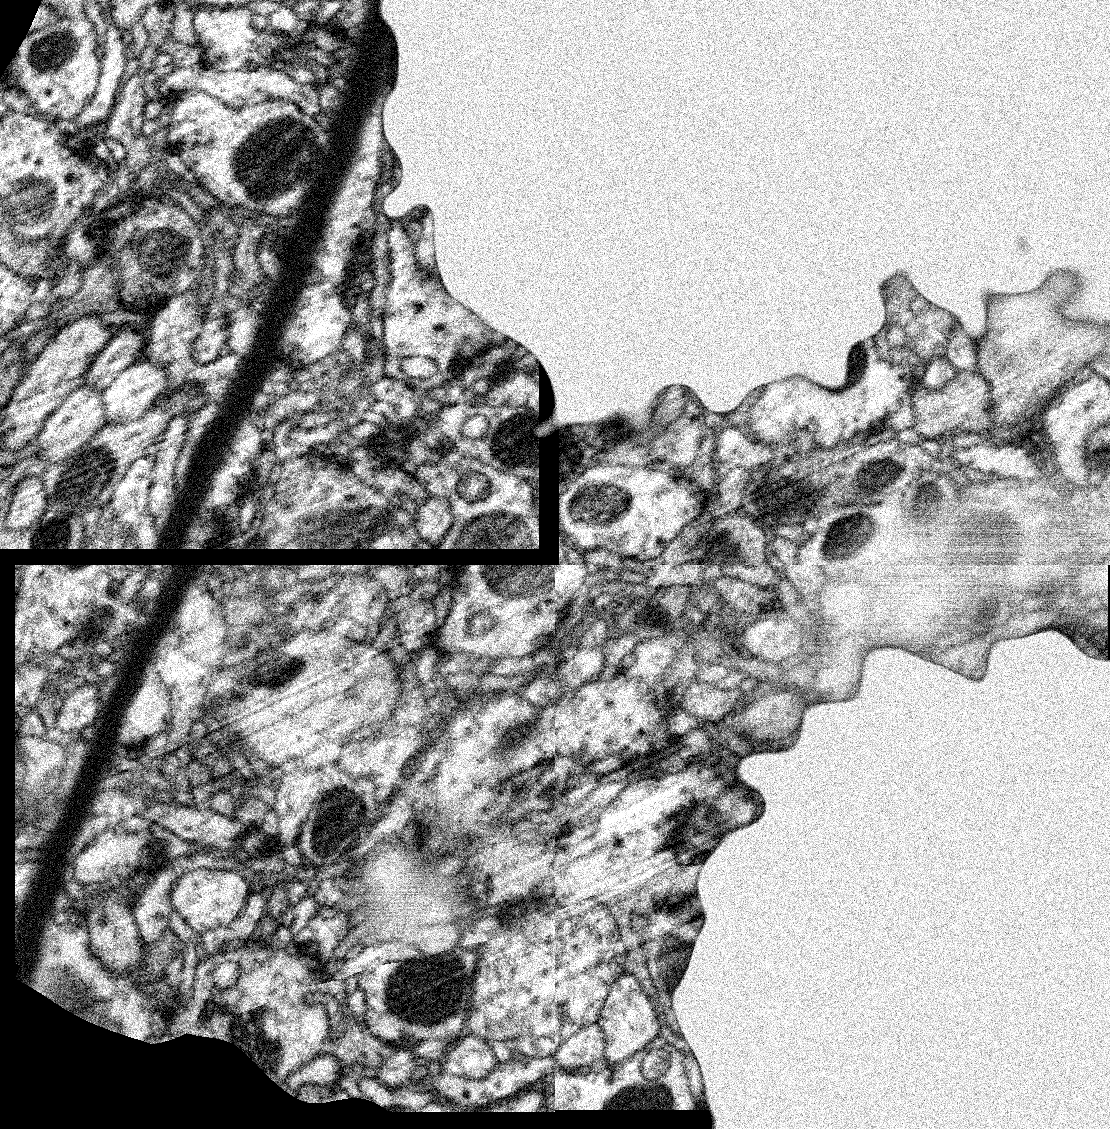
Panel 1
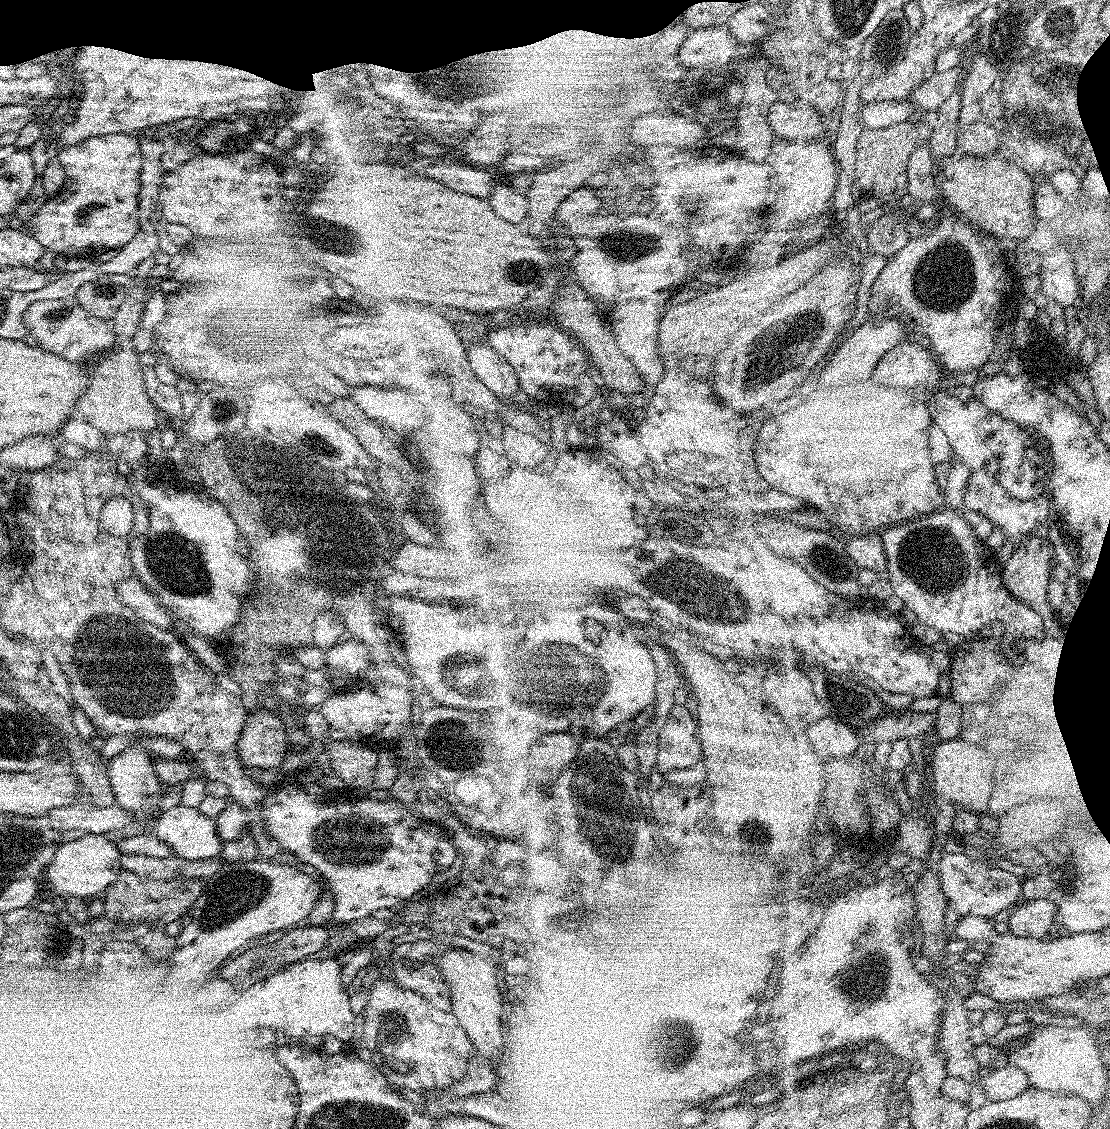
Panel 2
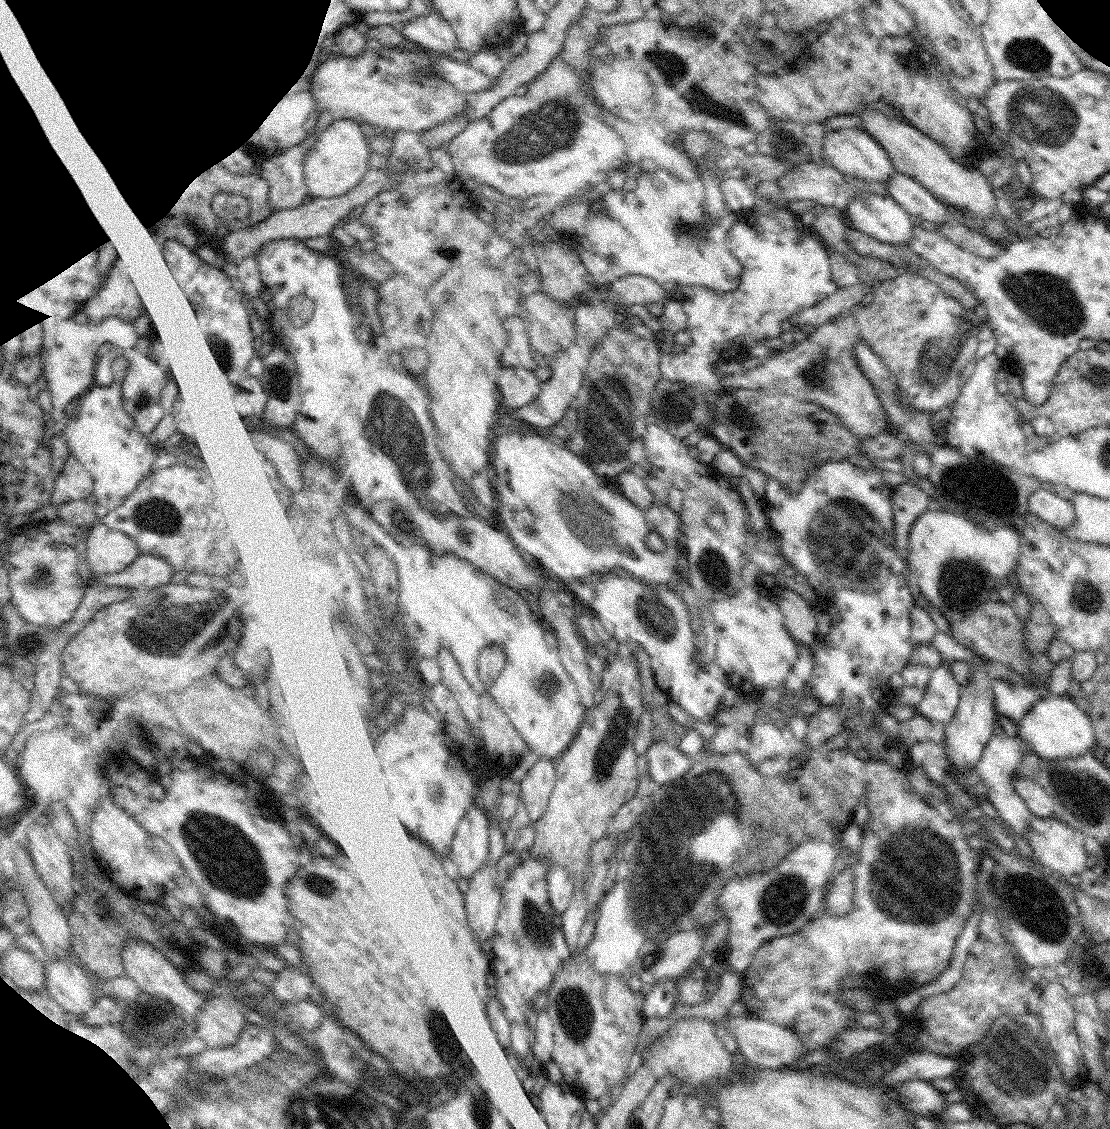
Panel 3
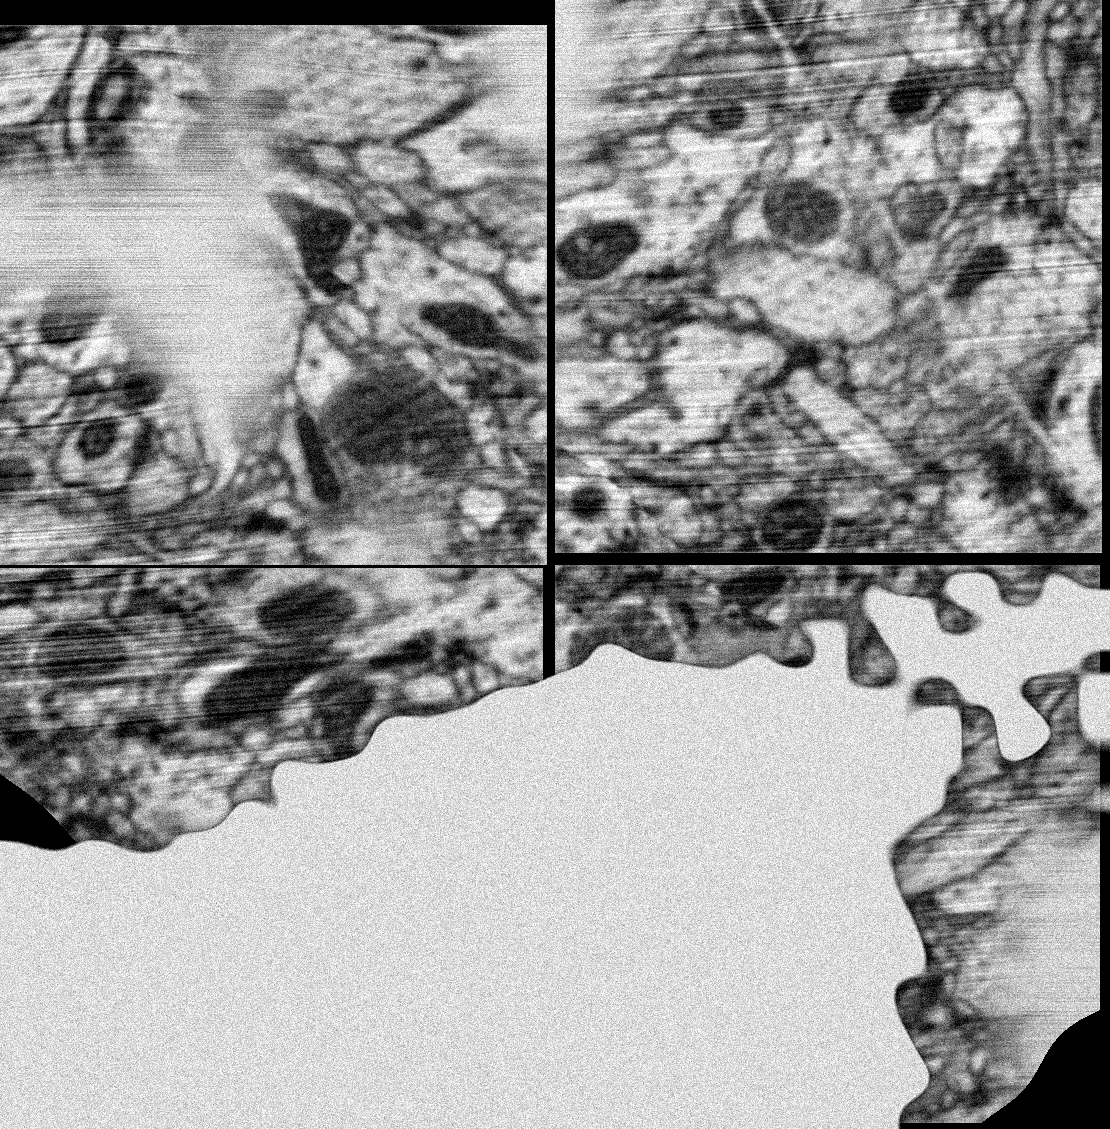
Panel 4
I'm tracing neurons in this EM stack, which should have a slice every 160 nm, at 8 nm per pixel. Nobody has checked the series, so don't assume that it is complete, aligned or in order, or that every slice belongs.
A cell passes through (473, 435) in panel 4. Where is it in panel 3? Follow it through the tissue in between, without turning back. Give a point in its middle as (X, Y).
(667, 766)

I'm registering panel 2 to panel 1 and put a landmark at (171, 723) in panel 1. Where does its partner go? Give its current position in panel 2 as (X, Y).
(857, 890)

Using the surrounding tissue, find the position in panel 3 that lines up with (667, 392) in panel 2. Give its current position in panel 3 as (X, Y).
(262, 676)

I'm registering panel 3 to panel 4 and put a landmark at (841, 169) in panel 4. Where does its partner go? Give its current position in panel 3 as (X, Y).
(348, 420)

